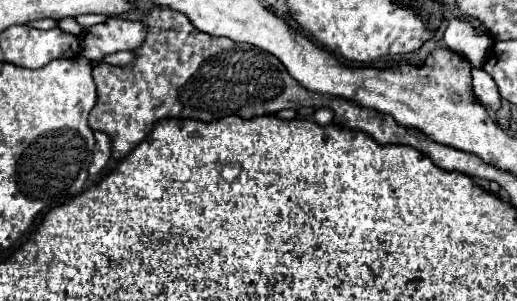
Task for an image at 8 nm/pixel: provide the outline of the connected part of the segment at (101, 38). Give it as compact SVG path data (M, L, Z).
M110 17L102 25L84 29L82 55L90 61L100 61L104 55L118 51L132 51L140 47L146 35L146 27L140 21L124 21Z

